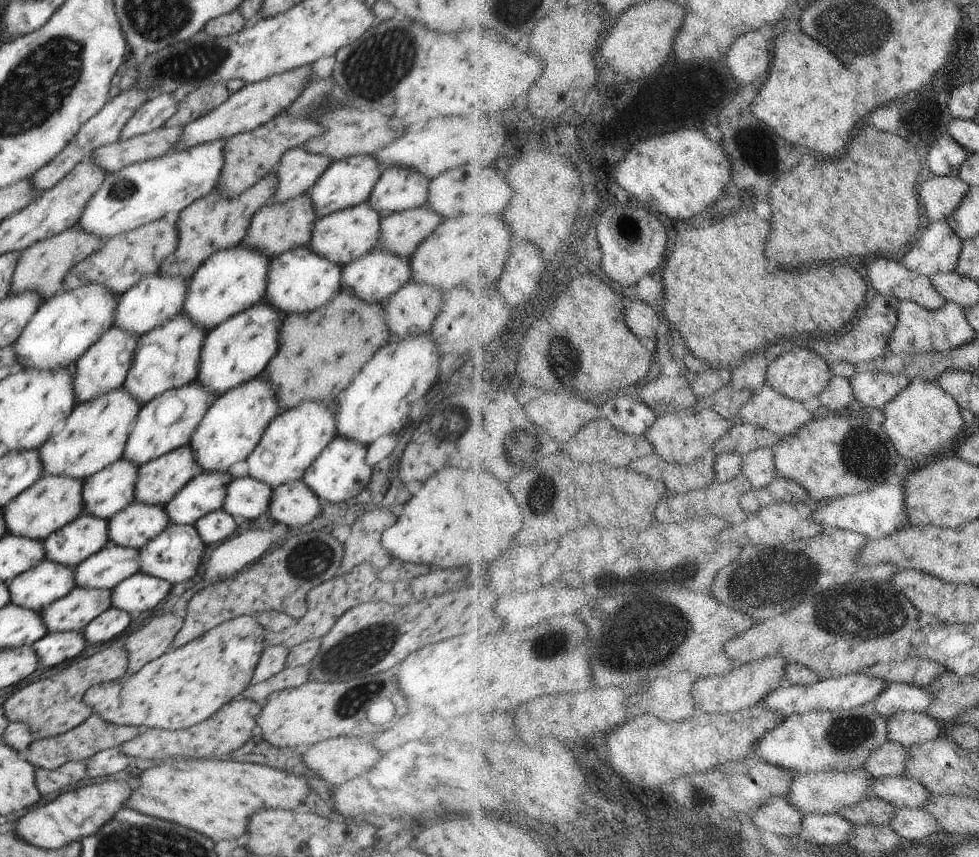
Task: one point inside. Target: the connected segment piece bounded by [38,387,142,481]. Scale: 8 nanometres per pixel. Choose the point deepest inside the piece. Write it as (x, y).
(92, 438)

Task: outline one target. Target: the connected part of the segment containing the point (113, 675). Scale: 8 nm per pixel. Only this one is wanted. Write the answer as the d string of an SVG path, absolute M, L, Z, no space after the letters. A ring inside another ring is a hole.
M108 646L102 652L80 658L64 670L42 676L40 680L20 688L4 703L5 715L10 723L27 724L34 741L64 734L82 724L93 713L92 708L83 700L88 688L103 682L120 680L120 677L127 674L128 663L125 648Z

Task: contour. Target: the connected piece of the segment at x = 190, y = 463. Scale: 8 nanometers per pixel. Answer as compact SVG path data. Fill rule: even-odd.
M188 445L169 452L138 468L133 502L166 506L199 472Z

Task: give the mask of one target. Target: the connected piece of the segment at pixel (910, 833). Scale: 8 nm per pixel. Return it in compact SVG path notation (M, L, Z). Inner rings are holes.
M923 807L898 809L890 826L902 837L912 841L925 839L926 836L942 831L938 820Z

